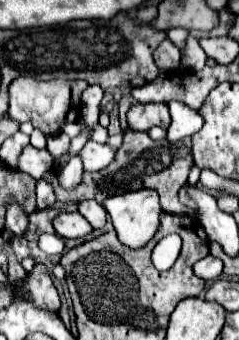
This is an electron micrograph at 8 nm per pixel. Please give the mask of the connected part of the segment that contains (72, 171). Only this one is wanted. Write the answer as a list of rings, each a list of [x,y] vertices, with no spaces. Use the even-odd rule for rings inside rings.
[[[74,155],[60,171],[60,185],[64,189],[72,189],[80,183],[80,179],[82,179],[82,159],[80,155]]]

